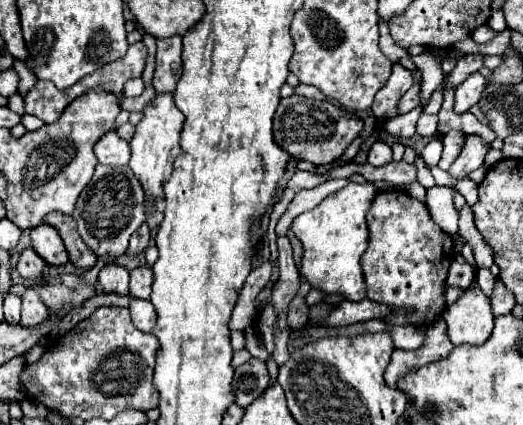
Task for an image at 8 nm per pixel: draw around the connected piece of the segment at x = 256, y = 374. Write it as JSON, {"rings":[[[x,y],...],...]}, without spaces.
{"rings":[[[250,358],[246,364],[234,370],[234,378],[232,378],[234,402],[240,408],[248,408],[268,388],[268,380],[270,376],[266,364],[258,358]]]}

